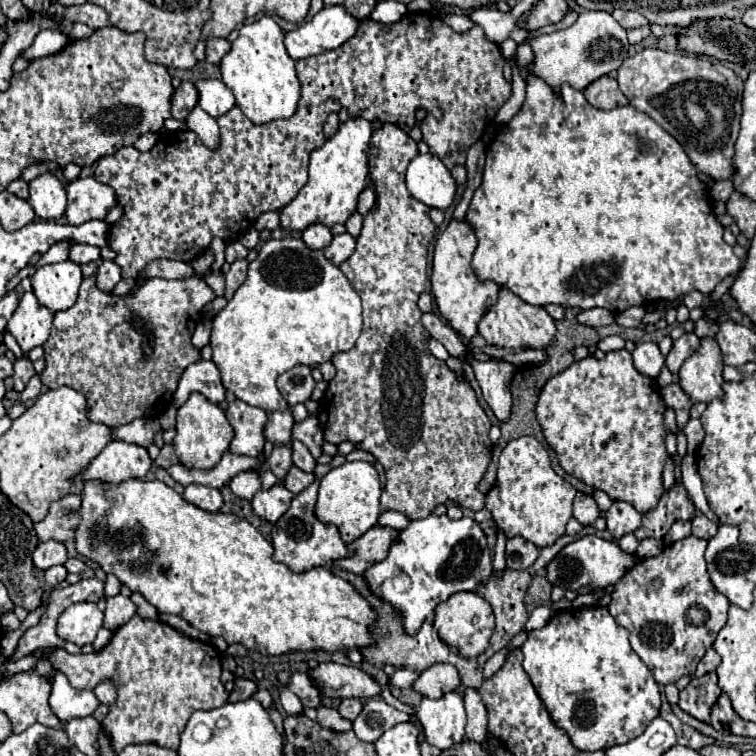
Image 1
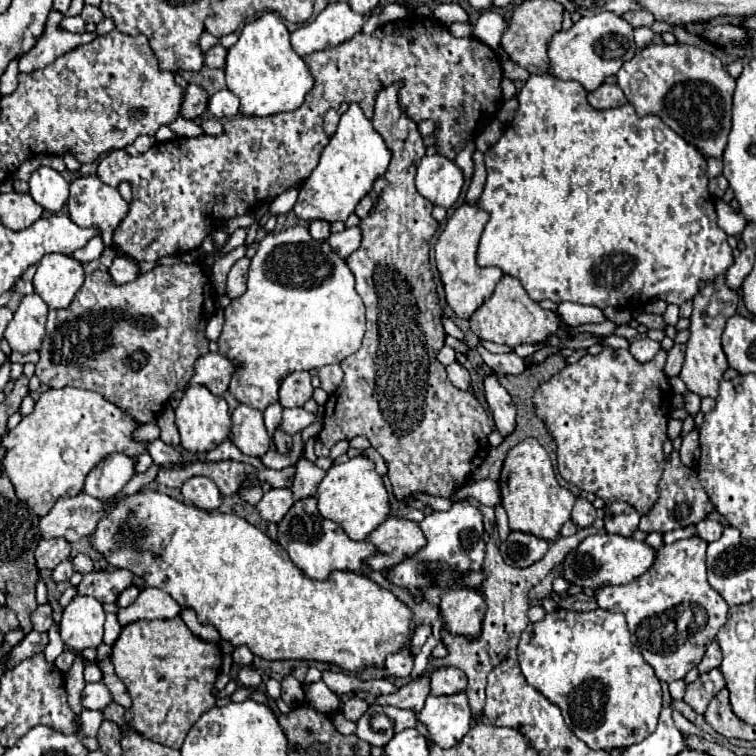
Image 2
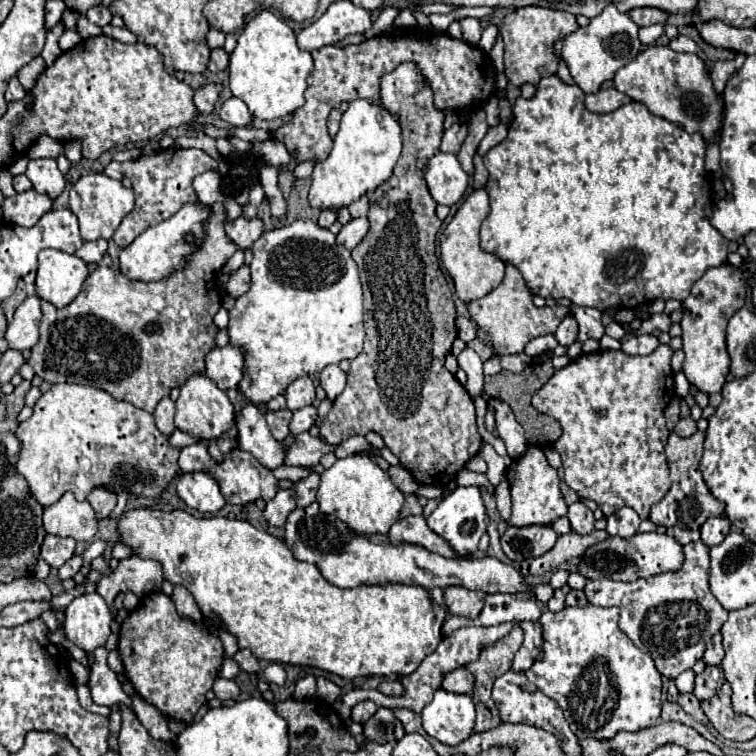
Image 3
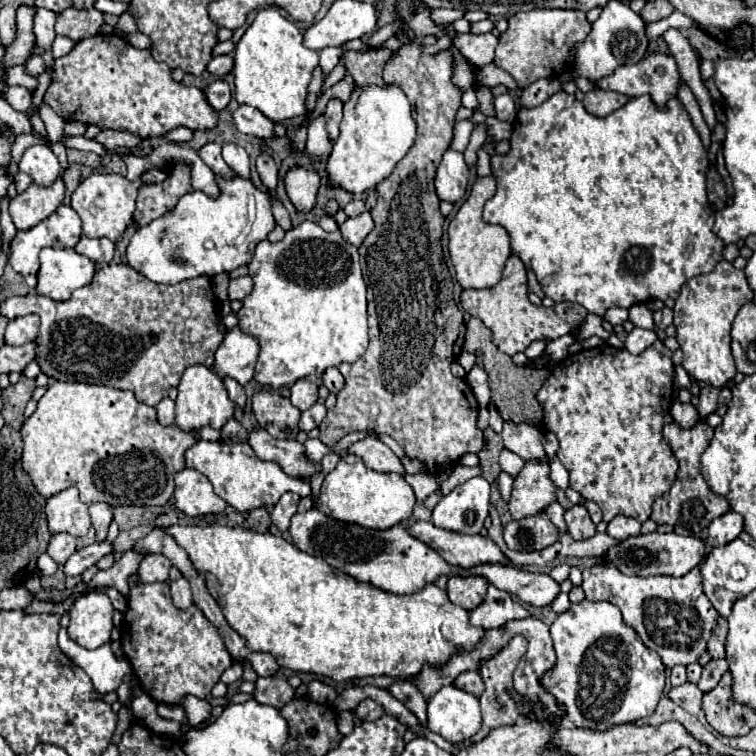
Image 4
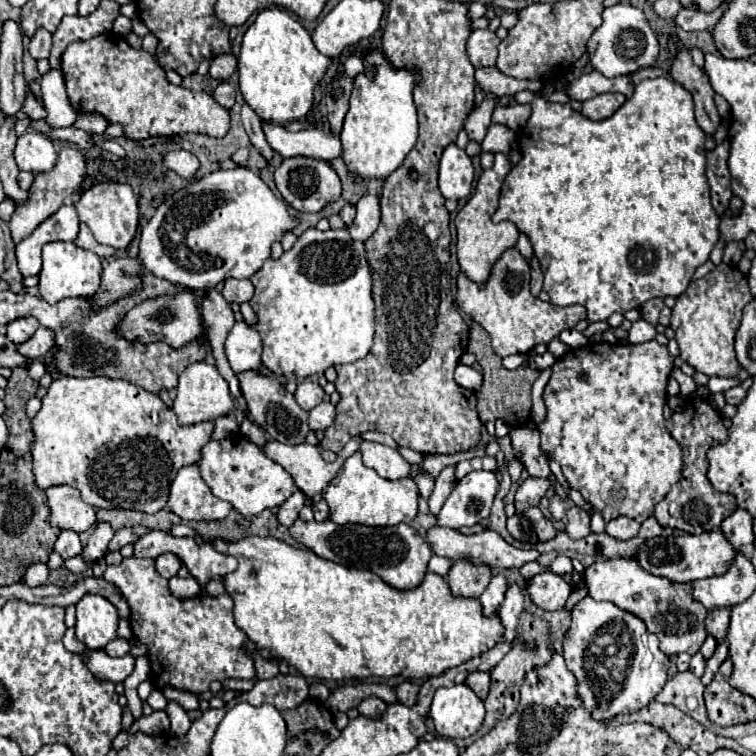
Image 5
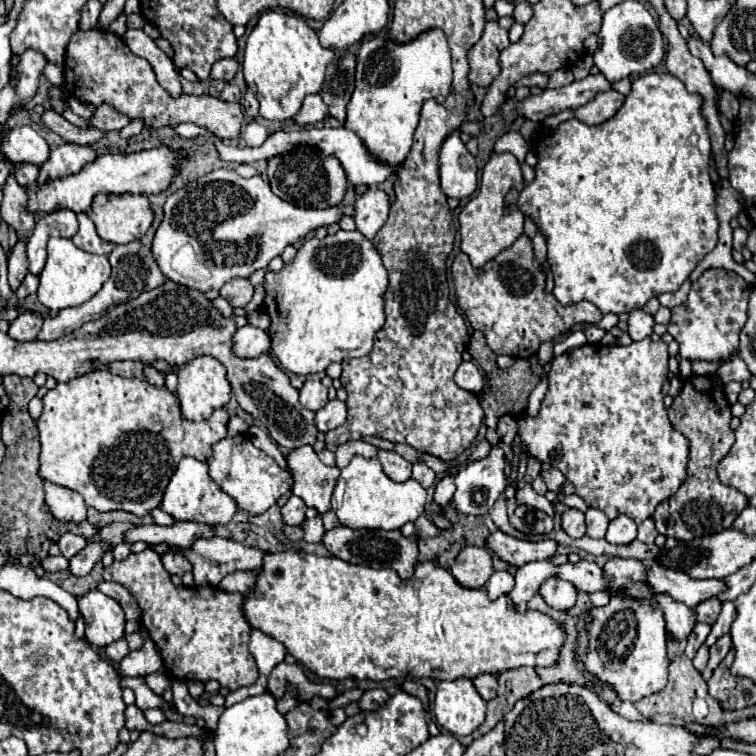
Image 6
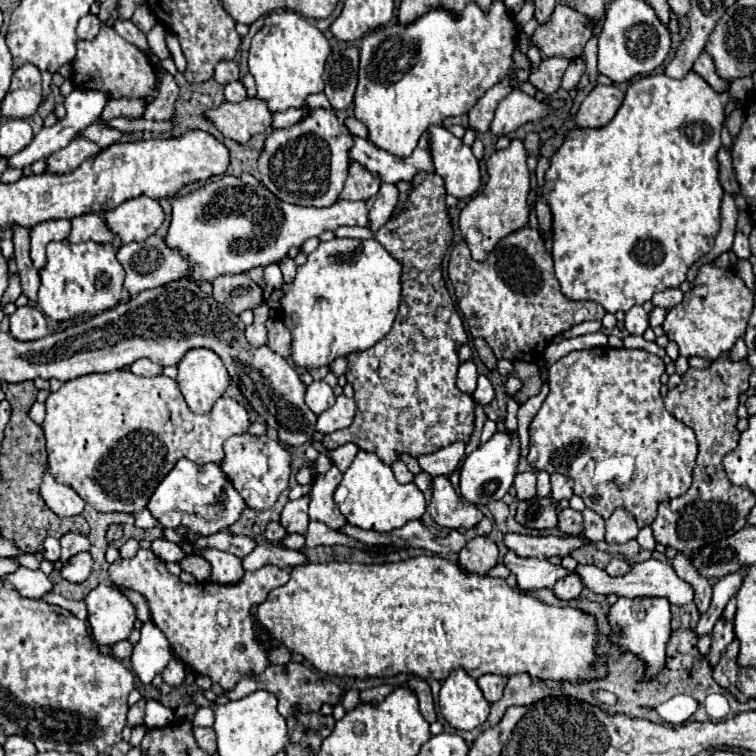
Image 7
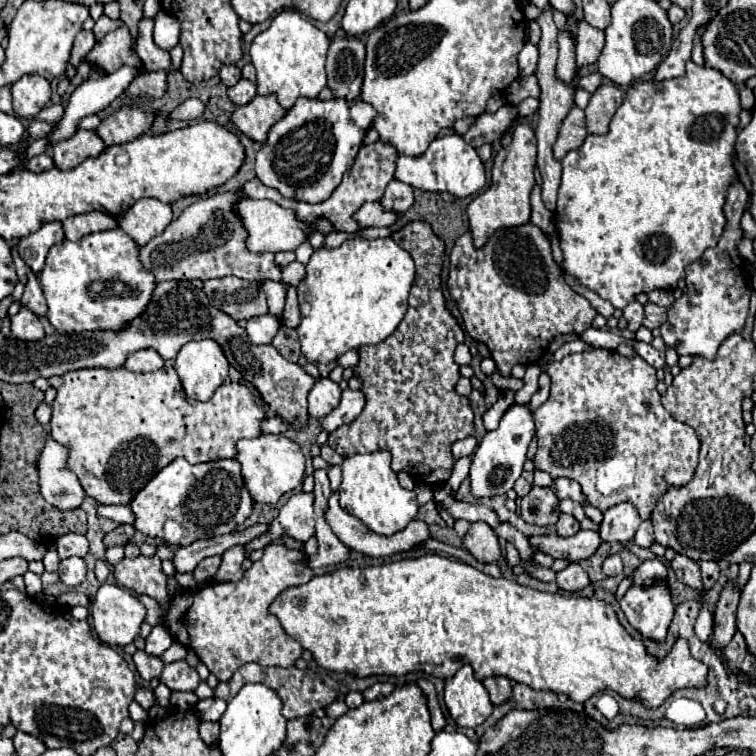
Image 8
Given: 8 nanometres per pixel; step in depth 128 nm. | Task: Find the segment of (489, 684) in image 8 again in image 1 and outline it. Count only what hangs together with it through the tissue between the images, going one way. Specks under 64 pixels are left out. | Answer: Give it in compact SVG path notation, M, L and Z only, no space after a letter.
M432 664L412 684L412 688L426 698L440 698L446 692L456 690L458 686L460 676L452 664Z

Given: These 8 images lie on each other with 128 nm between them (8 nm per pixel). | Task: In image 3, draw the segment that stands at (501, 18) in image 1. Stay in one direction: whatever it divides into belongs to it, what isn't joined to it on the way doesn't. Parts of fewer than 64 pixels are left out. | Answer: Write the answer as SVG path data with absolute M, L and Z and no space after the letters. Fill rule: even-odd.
M608 4L602 14L594 16L586 28L578 28L576 32L568 34L564 38L562 46L562 58L568 64L570 76L574 82L586 92L598 92L602 82L612 80L618 68L626 66L634 56L640 52L640 40L638 40L638 26L630 20L628 14L618 12L614 4ZM494 24L486 26L484 32L482 32L482 38L480 38L478 46L480 46L484 52L490 52L492 46L494 46L494 42L496 42L496 36L498 36L498 28L496 28Z

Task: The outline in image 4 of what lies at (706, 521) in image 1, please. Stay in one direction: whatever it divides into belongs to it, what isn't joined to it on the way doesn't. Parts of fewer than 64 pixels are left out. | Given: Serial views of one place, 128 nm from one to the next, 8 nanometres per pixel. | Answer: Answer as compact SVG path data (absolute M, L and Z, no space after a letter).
M726 512L724 516L718 516L716 520L710 522L708 536L706 536L706 544L708 544L708 548L724 546L730 540L738 538L738 534L742 530L744 530L742 528L742 516L738 516L736 512Z

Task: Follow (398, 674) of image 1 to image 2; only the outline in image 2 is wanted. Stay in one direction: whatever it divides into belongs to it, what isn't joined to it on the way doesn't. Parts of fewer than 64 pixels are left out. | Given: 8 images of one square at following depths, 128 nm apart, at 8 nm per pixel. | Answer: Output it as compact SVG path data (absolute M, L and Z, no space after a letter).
M430 636L430 638L428 638L428 642L426 642L426 646L420 650L420 654L418 654L416 662L414 662L412 674L410 674L412 678L418 678L418 676L422 676L422 674L424 674L424 670L426 670L426 666L428 666L428 654L432 652L432 646L436 646L434 636Z

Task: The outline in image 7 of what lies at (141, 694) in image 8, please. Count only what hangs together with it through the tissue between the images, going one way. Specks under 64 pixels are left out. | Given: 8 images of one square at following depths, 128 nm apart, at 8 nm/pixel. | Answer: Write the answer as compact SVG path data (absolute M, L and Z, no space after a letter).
M144 698L140 702L136 702L134 706L130 706L130 710L128 710L128 726L130 728L144 726L144 706L146 706Z

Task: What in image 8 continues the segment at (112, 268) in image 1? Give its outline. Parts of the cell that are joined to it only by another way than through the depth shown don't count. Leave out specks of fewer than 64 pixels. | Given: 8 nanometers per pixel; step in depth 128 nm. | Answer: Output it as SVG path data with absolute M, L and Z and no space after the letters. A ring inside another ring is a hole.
M244 196L234 204L234 214L240 218L246 230L246 248L248 252L254 254L264 254L264 252L276 254L284 250L296 250L314 232L314 224L300 220L292 208L282 208L272 200L254 200L250 196ZM366 202L354 214L354 220L364 228L366 226L392 226L396 222L396 218L398 218L398 214L386 212L380 206L380 202Z

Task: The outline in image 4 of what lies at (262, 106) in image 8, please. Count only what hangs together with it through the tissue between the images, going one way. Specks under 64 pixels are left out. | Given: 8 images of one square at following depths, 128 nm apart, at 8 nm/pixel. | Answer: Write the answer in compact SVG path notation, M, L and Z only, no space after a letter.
M116 34L84 38L66 56L58 58L54 62L50 88L44 94L44 104L64 122L78 120L102 130L126 130L140 138L164 136L178 126L192 130L214 128L218 122L202 90L174 82L166 64L156 62L148 50L134 48Z

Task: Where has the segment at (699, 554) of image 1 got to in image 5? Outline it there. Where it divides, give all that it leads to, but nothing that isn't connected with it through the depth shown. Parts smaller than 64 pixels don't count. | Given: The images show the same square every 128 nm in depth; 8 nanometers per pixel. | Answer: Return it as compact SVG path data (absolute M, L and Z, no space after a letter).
M610 558L610 560L594 562L586 568L584 576L586 576L584 584L588 588L588 594L594 600L610 600L618 608L638 616L646 624L646 630L658 636L660 650L666 656L676 656L682 652L694 656L704 644L708 636L704 626L708 610L692 596L692 586L688 582L680 584L648 574L638 566L634 558Z

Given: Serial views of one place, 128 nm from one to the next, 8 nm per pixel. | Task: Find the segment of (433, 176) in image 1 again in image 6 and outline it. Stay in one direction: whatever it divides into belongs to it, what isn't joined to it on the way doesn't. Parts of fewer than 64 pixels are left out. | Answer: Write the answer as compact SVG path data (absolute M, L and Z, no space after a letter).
M452 132L440 150L440 180L442 192L448 198L468 198L478 184L478 168L474 156L462 144L458 132Z

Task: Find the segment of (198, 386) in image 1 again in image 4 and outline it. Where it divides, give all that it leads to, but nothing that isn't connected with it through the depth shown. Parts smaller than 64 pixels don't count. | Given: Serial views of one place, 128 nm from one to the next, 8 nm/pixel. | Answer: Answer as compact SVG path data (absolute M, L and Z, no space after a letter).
M232 328L214 354L214 372L220 378L230 376L246 386L252 380L256 358L258 342L254 336L242 336L238 328Z

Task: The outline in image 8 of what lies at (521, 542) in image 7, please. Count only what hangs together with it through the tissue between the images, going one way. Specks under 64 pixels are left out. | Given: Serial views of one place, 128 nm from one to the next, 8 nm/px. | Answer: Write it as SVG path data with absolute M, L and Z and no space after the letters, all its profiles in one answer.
M580 530L570 538L558 534L552 536L530 536L528 538L532 552L544 552L552 558L564 558L568 562L580 562L590 558L600 546L600 534L594 530Z

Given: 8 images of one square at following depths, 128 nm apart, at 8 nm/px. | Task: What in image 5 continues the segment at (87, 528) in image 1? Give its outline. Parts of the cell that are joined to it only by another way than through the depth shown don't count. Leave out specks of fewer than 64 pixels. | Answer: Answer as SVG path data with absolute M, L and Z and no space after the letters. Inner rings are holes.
M176 524L176 526L172 526L172 536L176 536L176 538L190 538L190 540L194 540L196 544L204 544L204 538L194 530L194 528L188 528L188 526L182 526L182 524ZM248 536L236 542L214 538L212 546L238 560L238 568L220 578L234 600L232 614L236 626L258 650L268 650L272 656L294 666L302 676L320 680L368 676L404 676L408 680L426 680L430 676L440 676L448 668L460 666L502 640L502 622L498 616L482 616L482 606L474 598L454 598L446 580L432 572L426 574L418 588L396 590L370 570L340 566L310 550L292 548L270 536Z

